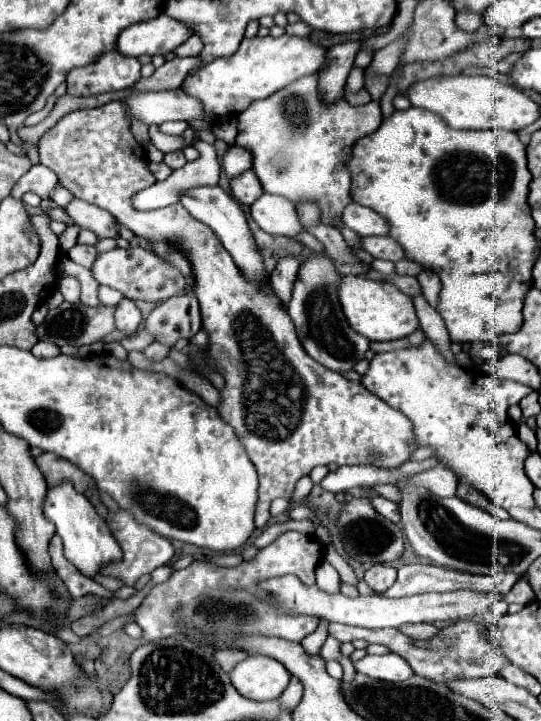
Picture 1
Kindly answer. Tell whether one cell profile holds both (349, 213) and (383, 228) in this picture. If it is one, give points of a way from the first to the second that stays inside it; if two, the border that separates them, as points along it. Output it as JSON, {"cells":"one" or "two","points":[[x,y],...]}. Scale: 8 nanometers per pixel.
{"cells":"one","points":[[358,222]]}

